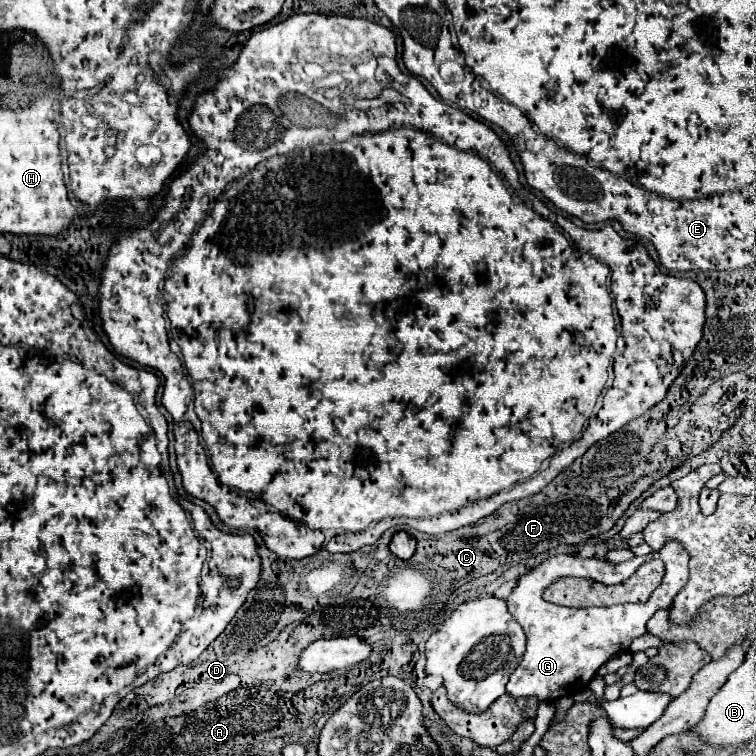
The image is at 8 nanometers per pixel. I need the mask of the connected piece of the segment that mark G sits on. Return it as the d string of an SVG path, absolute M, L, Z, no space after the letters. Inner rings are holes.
M668 542L660 552L648 556L634 556L626 562L612 564L606 558L580 558L576 554L554 554L538 564L534 570L520 576L518 586L508 596L508 612L524 628L526 652L518 668L512 672L506 694L514 698L536 696L540 702L554 702L564 696L574 696L586 688L596 676L598 668L608 658L622 654L630 648L630 642L646 632L646 622L660 608L670 608L674 596L684 588L688 580L688 552L678 542ZM652 558L660 558L666 566L666 574L658 590L652 592L646 604L620 604L608 608L564 608L542 600L542 592L560 576L582 576L606 585L615 585L628 580L636 568Z

